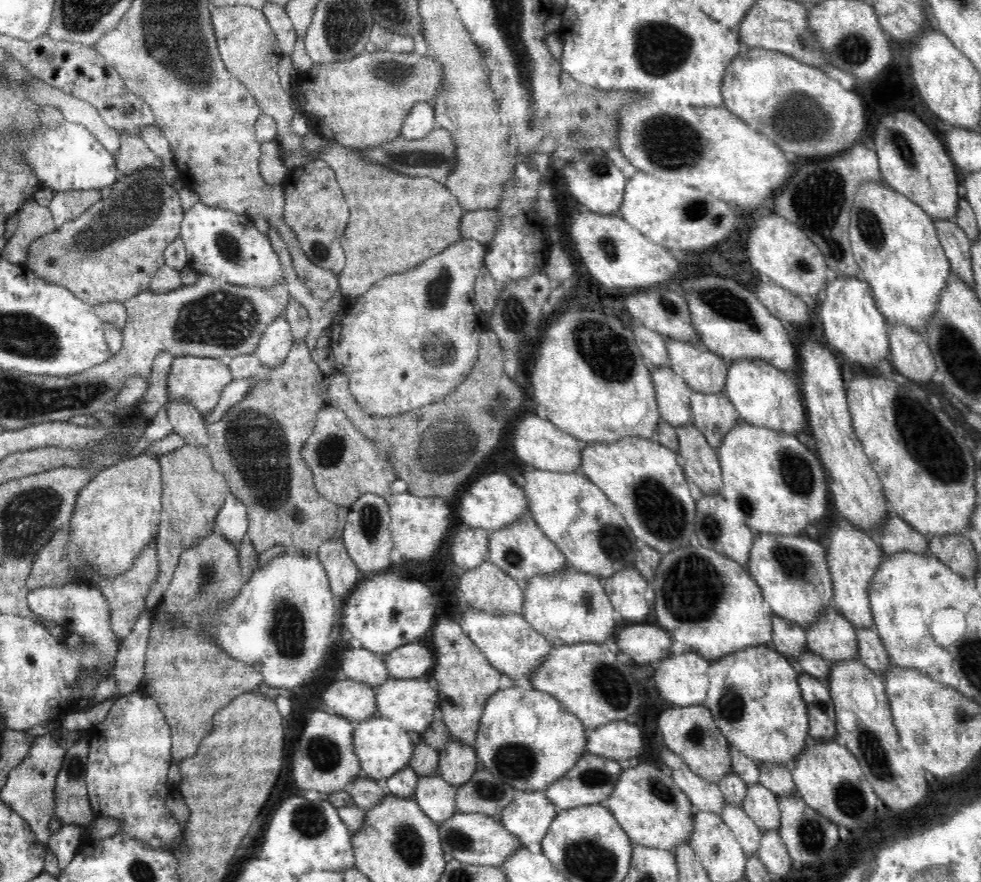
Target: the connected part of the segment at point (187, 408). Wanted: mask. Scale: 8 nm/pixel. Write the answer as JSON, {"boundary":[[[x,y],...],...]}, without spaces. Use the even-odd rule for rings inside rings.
{"boundary":[[[182,398],[178,402],[167,402],[165,407],[173,432],[178,433],[184,439],[185,444],[207,446],[206,425],[193,404]]]}

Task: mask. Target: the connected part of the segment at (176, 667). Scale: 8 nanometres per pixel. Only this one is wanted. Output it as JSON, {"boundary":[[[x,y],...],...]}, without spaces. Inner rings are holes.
{"boundary":[[[213,531],[202,538],[192,549],[185,551],[179,559],[175,574],[167,592],[153,610],[156,618],[151,617],[151,610],[144,610],[138,618],[134,629],[128,636],[121,639],[121,645],[114,664],[112,675],[116,678],[118,693],[115,697],[97,703],[88,711],[69,711],[63,713],[60,727],[64,730],[88,731],[94,725],[102,722],[115,700],[122,695],[130,695],[140,690],[144,695],[153,697],[165,714],[172,735],[172,760],[180,763],[198,752],[202,740],[212,732],[212,720],[218,710],[222,710],[231,700],[242,694],[258,691],[263,682],[262,674],[254,667],[234,660],[226,655],[226,651],[216,643],[210,629],[213,628],[213,617],[219,609],[228,609],[236,600],[236,596],[246,584],[242,577],[239,551],[219,532]]]}

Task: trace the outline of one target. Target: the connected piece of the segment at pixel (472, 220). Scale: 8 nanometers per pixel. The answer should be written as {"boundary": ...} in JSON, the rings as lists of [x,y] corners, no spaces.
{"boundary":[[[496,209],[462,212],[462,218],[460,218],[462,238],[478,240],[488,248],[494,240],[499,218],[500,215]]]}

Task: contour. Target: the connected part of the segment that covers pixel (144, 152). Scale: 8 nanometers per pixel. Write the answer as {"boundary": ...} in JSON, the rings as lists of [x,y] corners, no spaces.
{"boundary":[[[122,134],[121,146],[114,154],[117,174],[124,176],[134,174],[142,168],[155,168],[164,173],[164,163],[138,135]]]}

